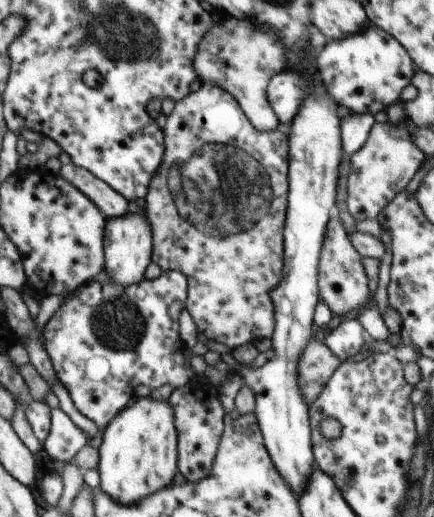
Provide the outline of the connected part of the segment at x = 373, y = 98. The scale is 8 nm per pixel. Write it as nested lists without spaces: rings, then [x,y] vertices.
[[[372,24],[358,34],[326,44],[316,58],[316,68],[325,90],[337,104],[373,116],[398,102],[402,90],[411,84],[416,67],[398,40]]]

